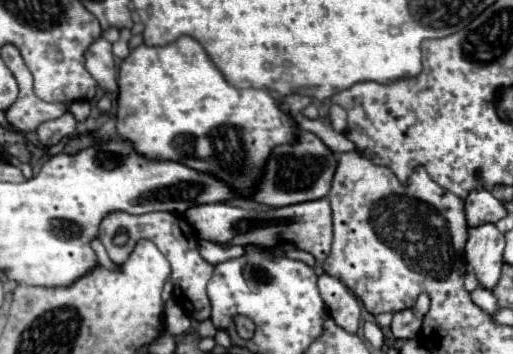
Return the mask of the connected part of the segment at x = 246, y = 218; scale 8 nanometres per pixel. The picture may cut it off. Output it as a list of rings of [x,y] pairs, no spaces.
[[[328,198],[312,200],[312,202],[300,202],[294,206],[284,208],[270,208],[264,204],[254,202],[218,202],[218,204],[200,204],[188,208],[184,212],[186,220],[196,228],[198,236],[208,242],[224,244],[224,246],[246,246],[246,244],[258,244],[258,246],[274,246],[278,242],[294,242],[296,248],[306,250],[316,256],[316,260],[326,260],[332,246],[332,210]]]

